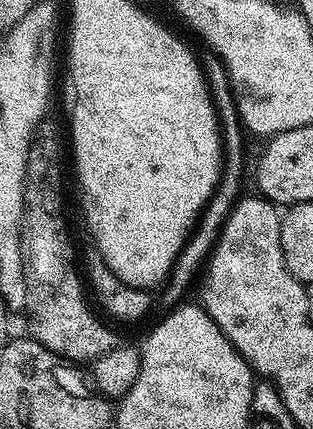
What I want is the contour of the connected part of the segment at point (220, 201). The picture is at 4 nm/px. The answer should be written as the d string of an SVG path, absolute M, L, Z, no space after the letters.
M210 50L204 52L204 56L201 56L203 79L207 82L211 94L211 102L215 106L215 114L221 129L221 175L219 183L215 185L215 195L208 200L207 206L203 209L191 235L188 236L186 244L183 245L183 251L179 253L179 259L176 260L175 267L171 270L169 284L189 284L189 281L192 279L191 275L195 271L197 271L196 273L200 271L201 265L210 257L215 247L215 241L219 238L223 224L227 220L227 215L230 214L236 200L240 199L241 196L239 183L243 180L243 136L245 137L245 129L242 120L239 119L239 107L235 104L235 94L231 89L230 78L227 76L227 67L214 52Z

